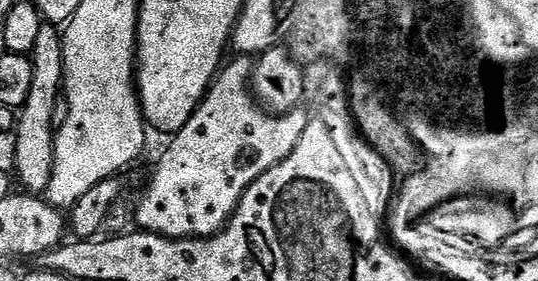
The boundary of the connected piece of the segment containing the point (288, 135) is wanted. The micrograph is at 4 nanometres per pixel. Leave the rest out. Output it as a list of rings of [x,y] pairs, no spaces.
[[[247,58],[235,59],[239,60],[222,65],[189,122],[185,122],[183,129],[170,137],[171,145],[164,150],[163,157],[151,176],[151,185],[135,212],[139,219],[138,227],[142,231],[160,232],[162,236],[171,236],[174,240],[216,236],[220,230],[226,228],[239,199],[249,185],[261,178],[261,174],[289,158],[297,142],[301,142],[301,134],[305,134],[309,119],[308,113],[294,110],[278,115],[264,110],[257,103],[252,91],[252,61]]]

